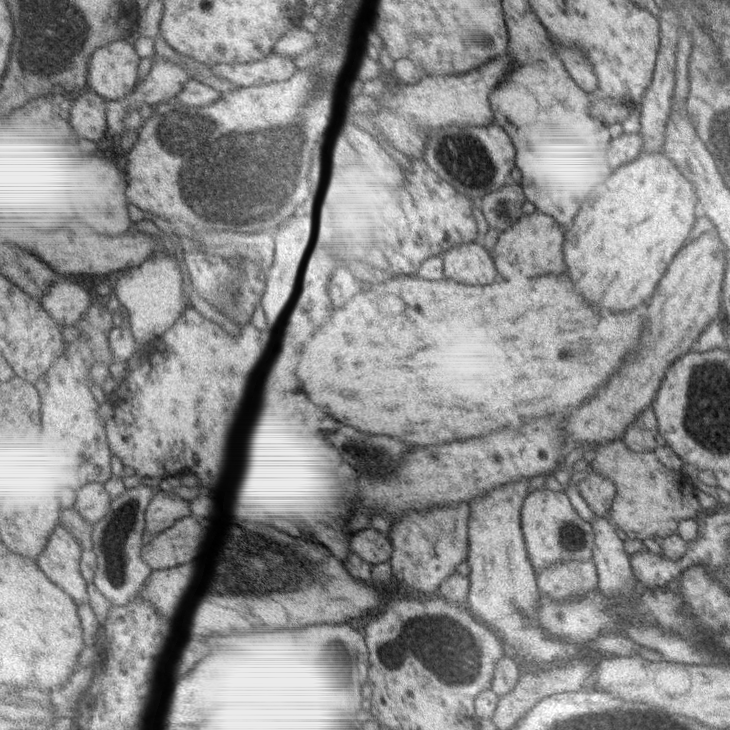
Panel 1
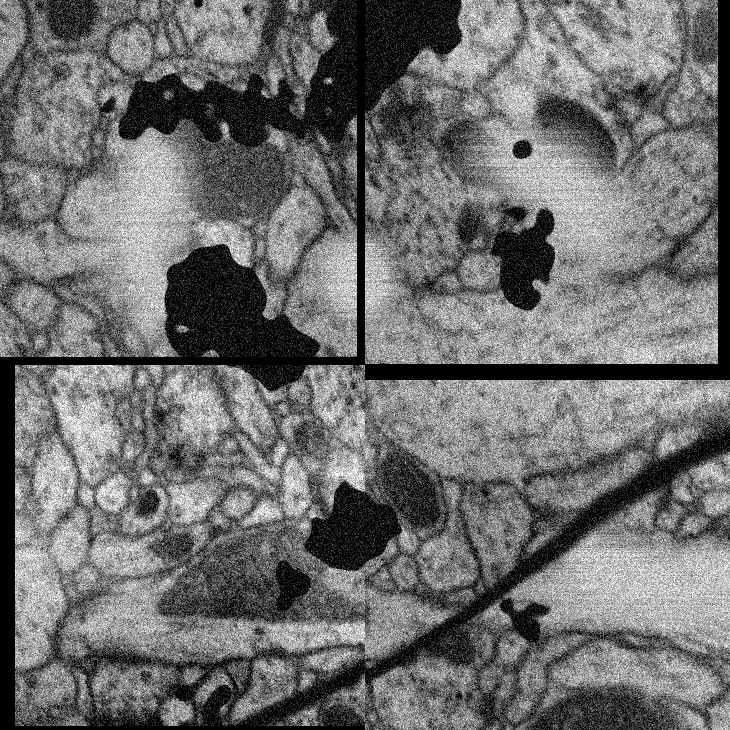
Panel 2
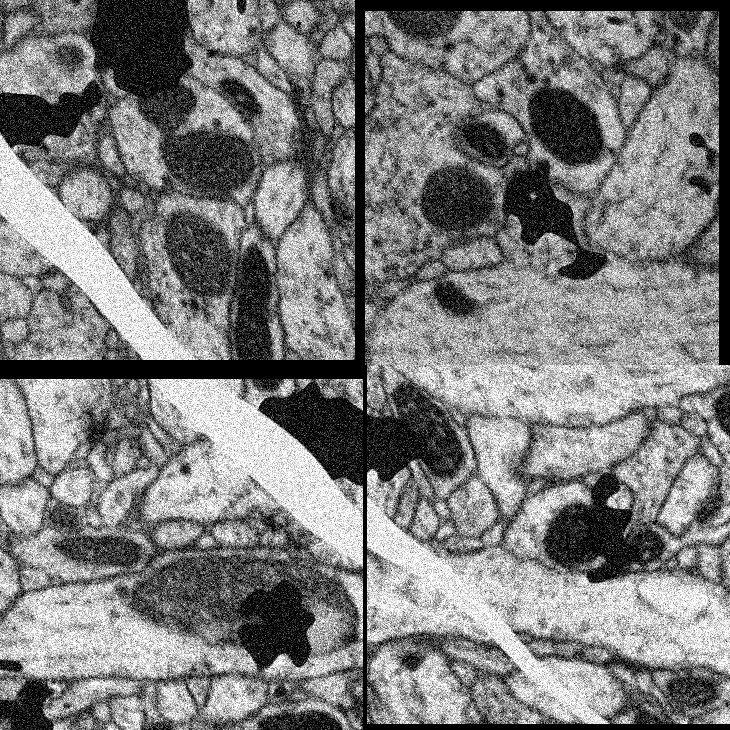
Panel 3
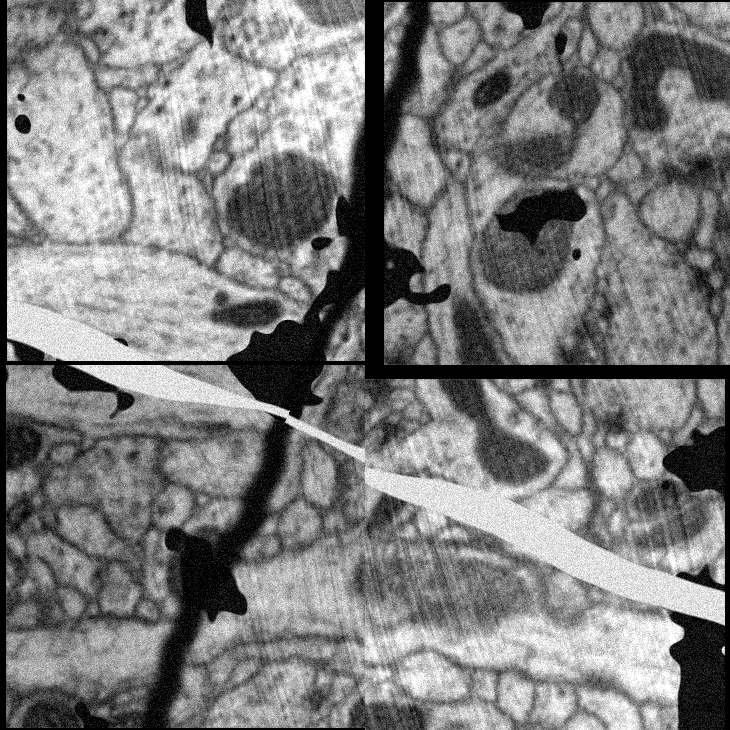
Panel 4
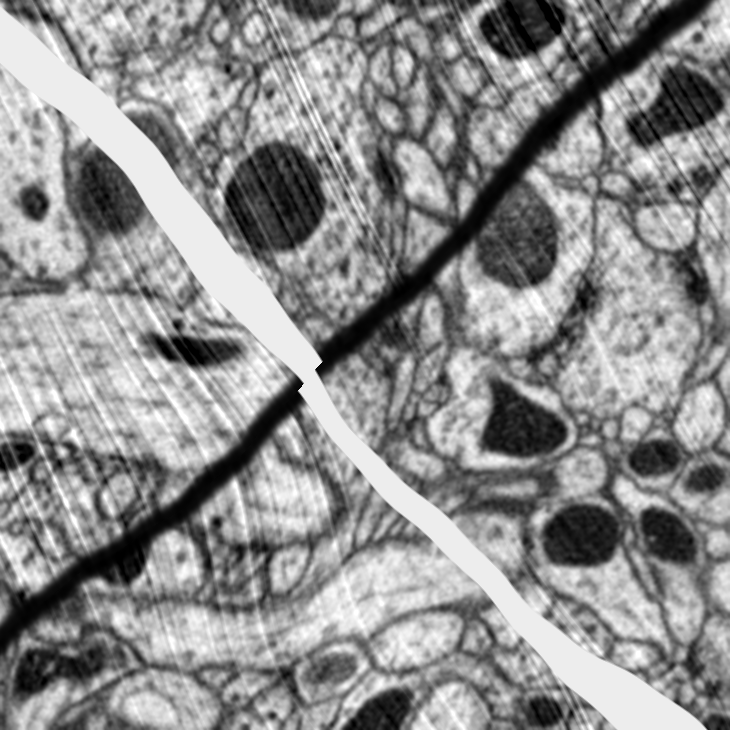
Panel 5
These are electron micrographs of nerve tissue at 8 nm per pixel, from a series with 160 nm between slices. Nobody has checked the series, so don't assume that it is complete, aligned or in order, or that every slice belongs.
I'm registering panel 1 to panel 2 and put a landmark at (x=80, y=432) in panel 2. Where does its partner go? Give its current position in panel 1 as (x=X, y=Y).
(x=65, y=421)

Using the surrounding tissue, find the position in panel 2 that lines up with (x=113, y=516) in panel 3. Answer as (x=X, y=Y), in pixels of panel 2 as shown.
(x=154, y=511)

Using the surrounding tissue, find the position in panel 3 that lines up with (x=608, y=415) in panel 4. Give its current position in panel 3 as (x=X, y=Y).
(x=109, y=446)

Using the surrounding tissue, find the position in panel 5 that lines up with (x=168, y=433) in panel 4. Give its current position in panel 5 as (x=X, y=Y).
(x=144, y=459)

